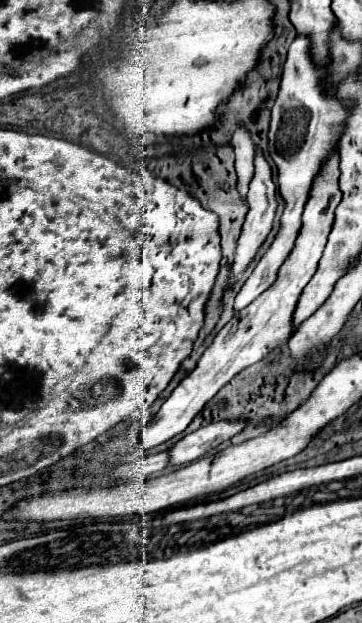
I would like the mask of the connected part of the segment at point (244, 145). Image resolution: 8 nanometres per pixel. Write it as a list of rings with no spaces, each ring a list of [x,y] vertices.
[[[239,125],[237,131],[231,137],[231,145],[235,147],[235,169],[239,175],[239,191],[241,195],[247,193],[247,185],[253,177],[253,153],[255,153],[255,143],[251,139],[251,133]]]

